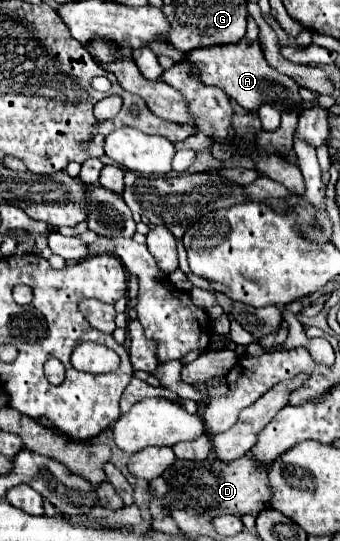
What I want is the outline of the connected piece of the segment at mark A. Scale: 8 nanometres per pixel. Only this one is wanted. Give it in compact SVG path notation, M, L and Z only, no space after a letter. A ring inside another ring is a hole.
M249 16L249 24L247 24L247 32L245 36L235 42L235 46L207 46L203 50L193 50L189 54L185 54L187 62L193 62L199 70L199 80L207 86L217 86L221 88L225 94L229 94L229 98L233 98L237 104L241 104L247 112L257 112L261 104L271 104L273 108L277 108L279 112L297 112L301 114L303 110L299 108L299 86L289 78L279 74L275 68L271 68L261 52L259 46L259 28L255 24L255 20Z

